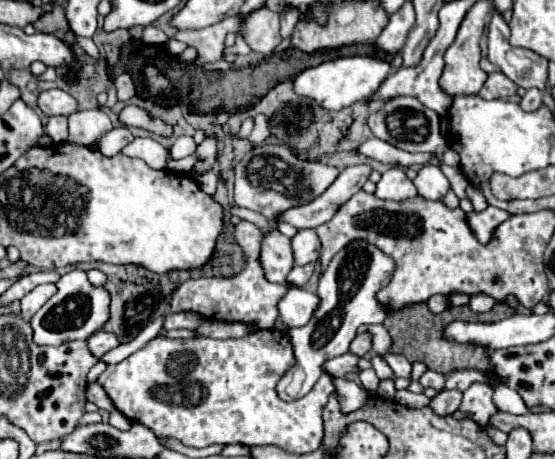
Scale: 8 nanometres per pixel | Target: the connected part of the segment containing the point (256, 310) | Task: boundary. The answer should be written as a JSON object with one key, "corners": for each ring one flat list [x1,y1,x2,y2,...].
{"corners":[[240,221,234,227,234,237,238,245,244,249,248,263,242,273,234,279,190,279,180,285,172,299,172,311,192,311,202,315,204,319,220,319,220,321,242,321,242,323,256,323,260,329,272,329,278,319,278,303,286,293,284,285,276,285,266,281,260,263,256,261,256,253,260,251,260,229,250,221]]}

